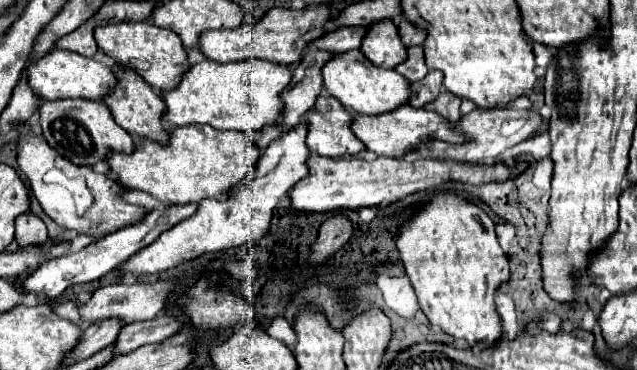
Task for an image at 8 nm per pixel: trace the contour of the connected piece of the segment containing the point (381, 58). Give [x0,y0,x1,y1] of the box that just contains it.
[361,19,407,69]

